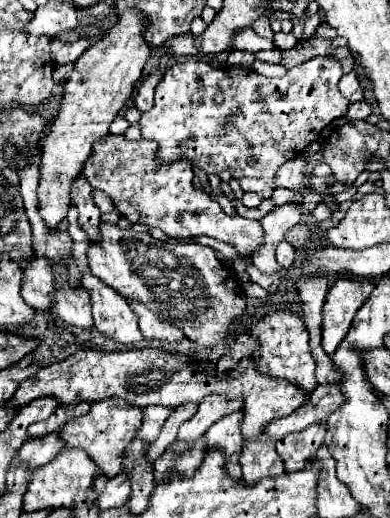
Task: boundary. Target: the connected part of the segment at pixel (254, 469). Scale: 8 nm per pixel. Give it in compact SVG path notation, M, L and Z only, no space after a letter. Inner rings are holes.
M265 436L245 442L239 464L243 468L245 484L255 484L261 478L281 476L283 472L283 464L275 452L275 444L267 444Z

